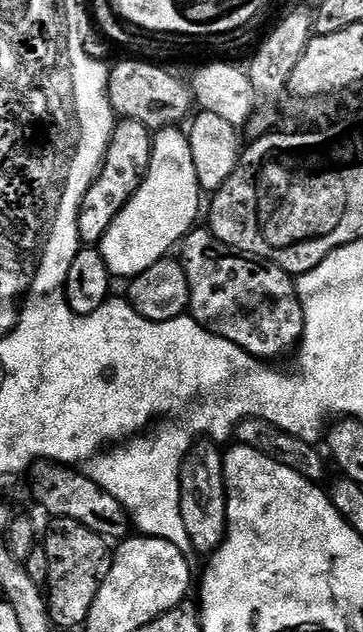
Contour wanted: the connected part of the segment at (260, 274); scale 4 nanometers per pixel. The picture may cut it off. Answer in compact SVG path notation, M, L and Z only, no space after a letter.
M195 227L181 242L180 260L188 275L189 312L208 331L236 343L252 357L293 354L304 331L304 311L295 278L260 255L220 243L206 227Z

